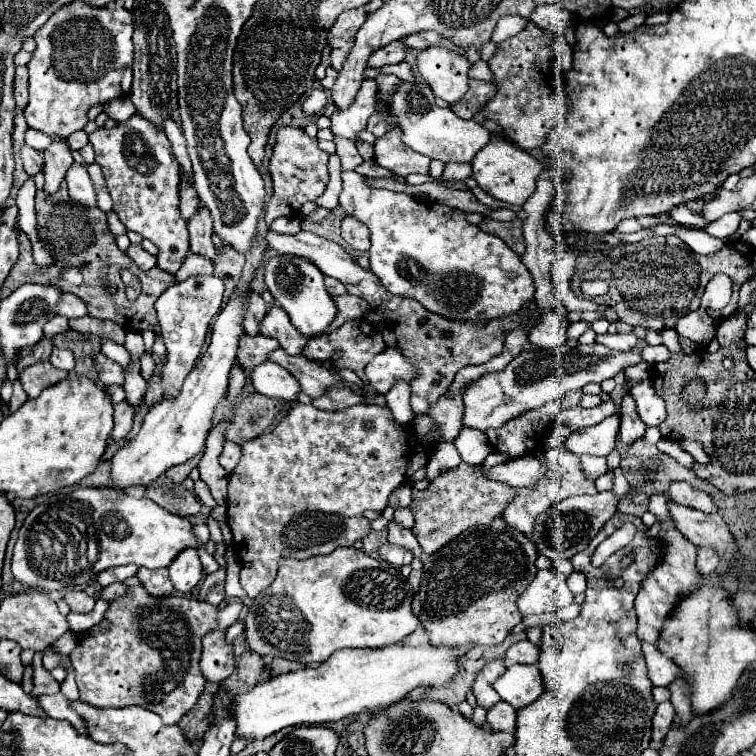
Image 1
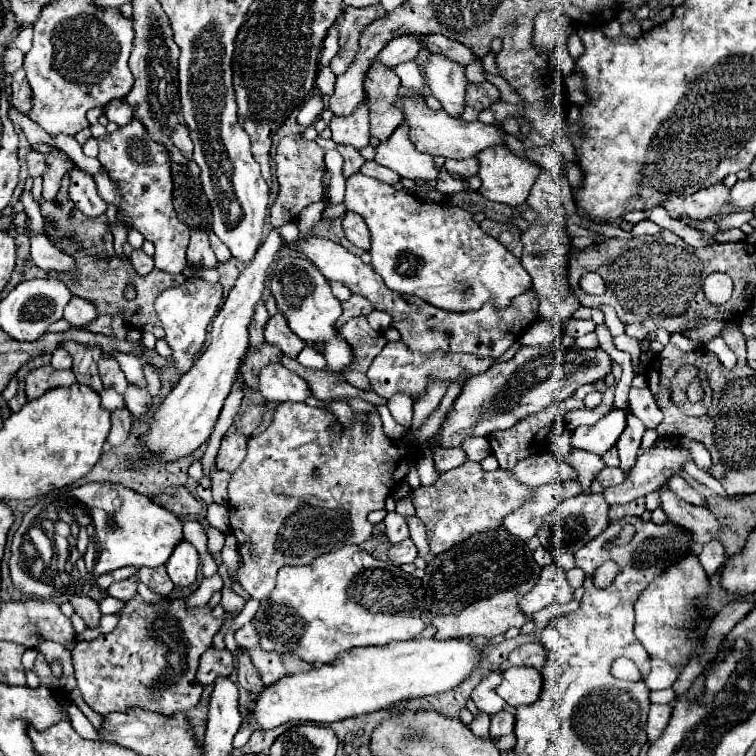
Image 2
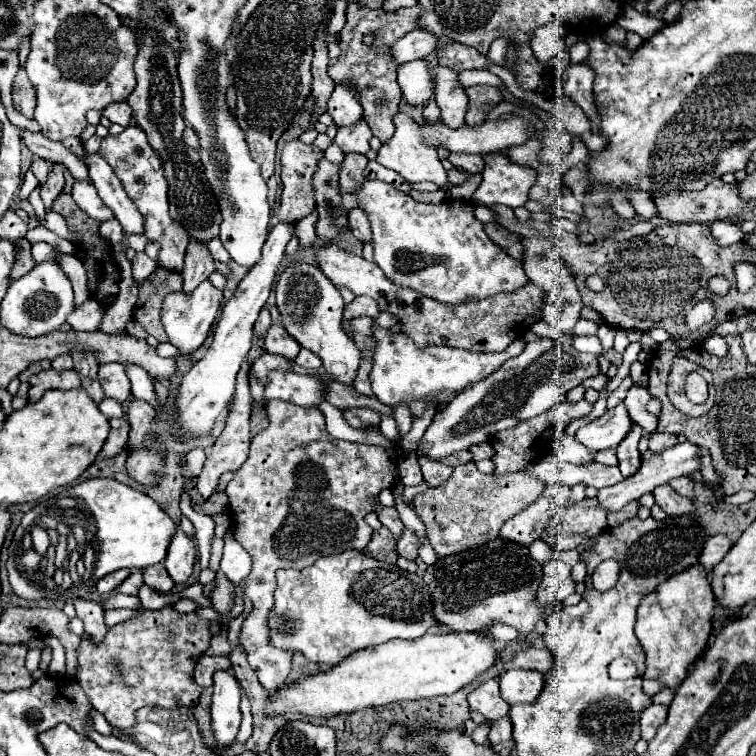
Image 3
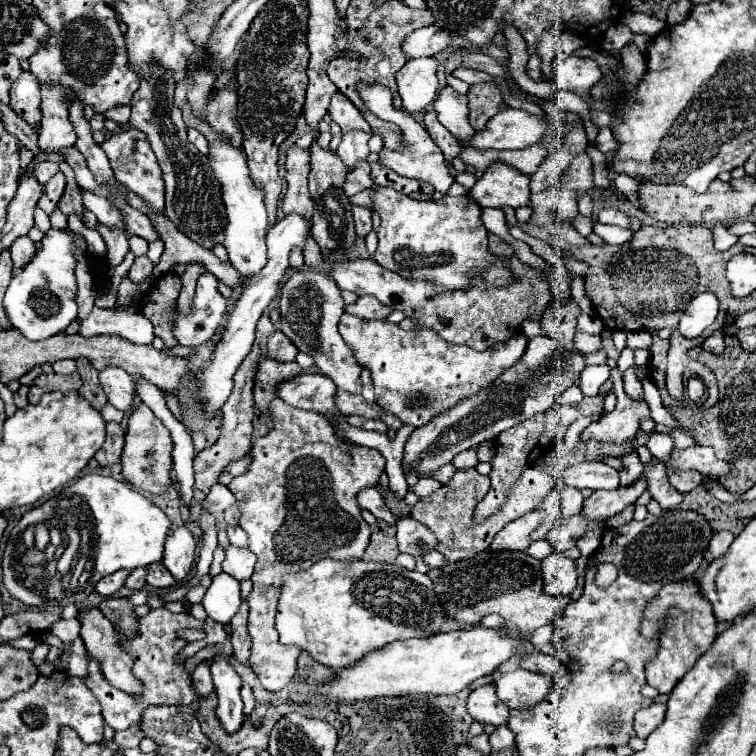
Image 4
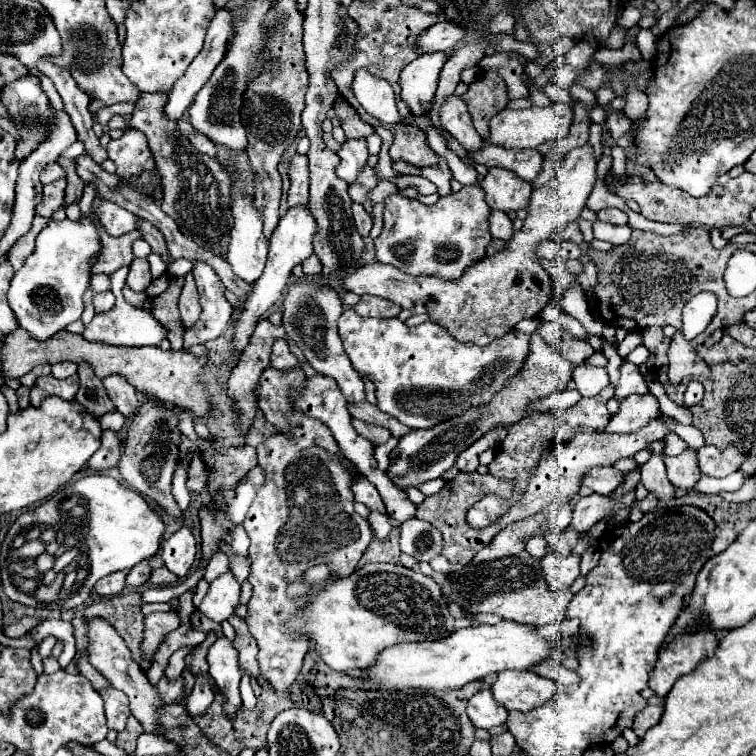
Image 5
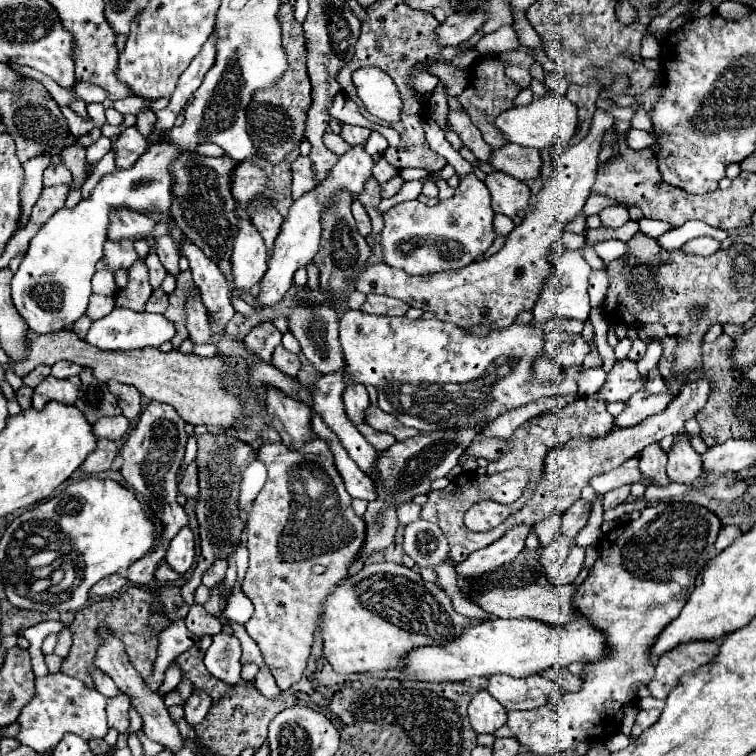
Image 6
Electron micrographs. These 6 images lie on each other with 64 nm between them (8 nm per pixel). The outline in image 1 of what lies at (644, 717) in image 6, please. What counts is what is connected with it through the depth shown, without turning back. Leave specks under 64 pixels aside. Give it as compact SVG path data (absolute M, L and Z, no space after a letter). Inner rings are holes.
M662 702L656 708L656 714L652 718L652 740L650 740L650 748L658 748L662 738L666 736L666 732L670 730L674 722L674 706L670 702Z

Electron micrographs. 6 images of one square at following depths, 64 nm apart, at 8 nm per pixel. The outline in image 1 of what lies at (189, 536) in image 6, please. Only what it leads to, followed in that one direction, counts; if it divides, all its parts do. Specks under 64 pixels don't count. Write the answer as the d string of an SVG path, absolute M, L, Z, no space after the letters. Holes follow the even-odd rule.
M184 548L168 566L168 570L174 588L180 592L190 592L202 578L202 564L192 548Z

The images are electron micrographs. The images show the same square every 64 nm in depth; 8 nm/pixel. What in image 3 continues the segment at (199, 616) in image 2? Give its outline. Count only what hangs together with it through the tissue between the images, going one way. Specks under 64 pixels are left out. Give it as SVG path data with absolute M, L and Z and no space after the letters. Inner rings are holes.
M166 606L162 610L146 610L142 608L142 614L136 618L130 618L122 624L116 624L110 628L108 636L102 644L94 646L88 640L80 644L78 650L78 682L82 690L88 694L94 710L104 714L104 718L118 730L128 730L134 726L136 712L142 706L160 706L160 708L174 708L174 706L196 706L202 688L196 686L192 670L202 652L210 644L210 632L208 624L200 620L194 612L180 614L172 606Z

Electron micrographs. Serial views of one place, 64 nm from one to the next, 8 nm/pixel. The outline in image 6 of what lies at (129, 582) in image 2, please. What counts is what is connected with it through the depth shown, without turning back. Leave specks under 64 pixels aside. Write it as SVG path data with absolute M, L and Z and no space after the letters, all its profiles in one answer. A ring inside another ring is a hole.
M150 402L144 408L144 412L140 414L138 422L132 426L132 430L126 438L126 444L122 446L122 452L120 452L124 458L120 474L124 476L124 480L128 482L130 488L134 488L136 492L142 494L142 498L146 500L152 514L162 522L162 546L154 548L150 554L136 560L136 564L132 564L128 568L128 580L132 584L138 584L138 586L150 584L154 580L154 572L160 566L160 562L164 560L164 554L166 554L170 540L184 526L188 526L188 516L176 500L176 496L178 496L178 488L176 488L178 470L180 470L182 460L184 460L186 438L188 438L184 426L186 426L186 422L178 416L178 412L170 404Z

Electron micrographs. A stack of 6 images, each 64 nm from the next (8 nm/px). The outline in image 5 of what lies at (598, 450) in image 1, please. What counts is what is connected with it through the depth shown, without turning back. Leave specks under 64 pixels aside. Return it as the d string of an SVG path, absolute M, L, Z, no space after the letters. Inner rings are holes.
M630 394L622 404L620 412L612 414L608 428L604 432L620 432L628 434L630 430L638 430L640 426L646 426L652 418L660 416L658 398L652 394Z

